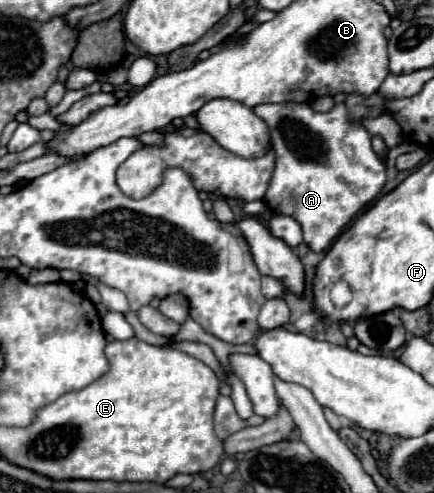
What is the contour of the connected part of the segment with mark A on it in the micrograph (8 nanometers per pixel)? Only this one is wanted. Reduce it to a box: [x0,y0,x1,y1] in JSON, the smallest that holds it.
[253,101,386,253]

